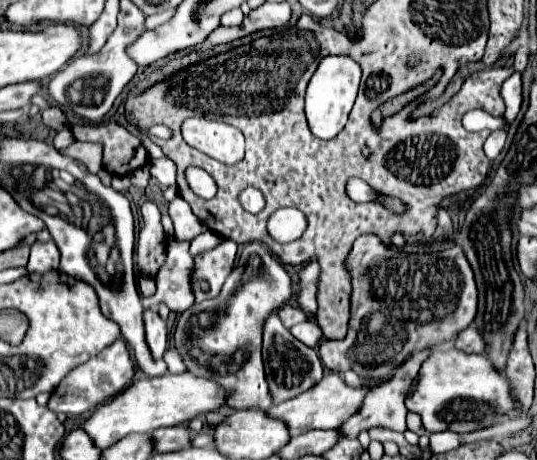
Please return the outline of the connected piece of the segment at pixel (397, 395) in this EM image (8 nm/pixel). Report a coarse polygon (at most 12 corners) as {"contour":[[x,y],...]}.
{"contour":[[430,351],[408,357],[372,387],[362,409],[338,429],[356,439],[370,427],[404,433],[412,379]]}

